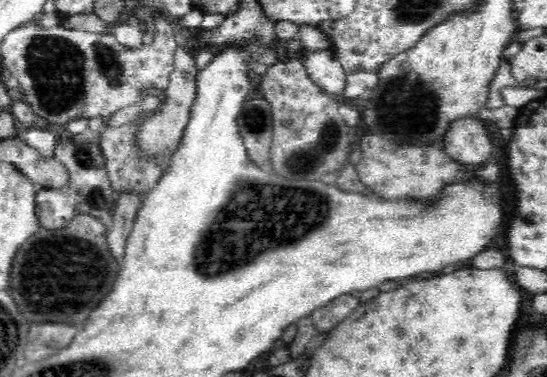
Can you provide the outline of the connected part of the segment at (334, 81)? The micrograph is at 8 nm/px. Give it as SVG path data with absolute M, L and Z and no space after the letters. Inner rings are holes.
M328 48L321 51L307 51L302 58L302 64L308 71L308 76L325 93L342 94L346 88L346 68L336 60L333 51Z

